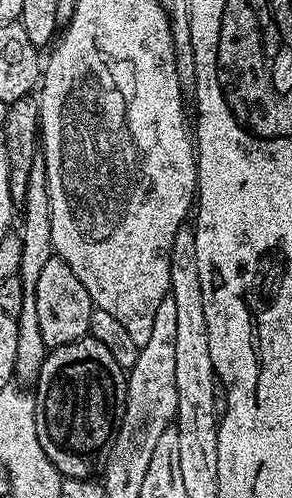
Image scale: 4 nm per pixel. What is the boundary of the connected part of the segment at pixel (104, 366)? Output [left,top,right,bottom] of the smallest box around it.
[35,338,127,479]

